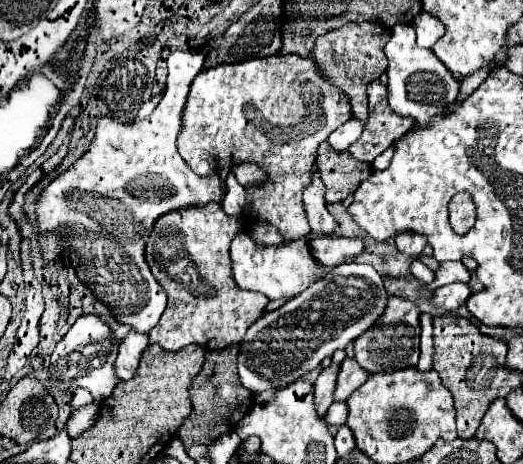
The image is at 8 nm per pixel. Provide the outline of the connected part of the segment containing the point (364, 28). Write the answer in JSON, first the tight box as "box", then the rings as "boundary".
{"box":[311,22,391,124],"boundary":[[[349,22],[339,30],[329,30],[327,34],[319,36],[313,50],[311,60],[315,60],[317,70],[341,90],[341,94],[347,94],[353,118],[361,120],[365,124],[367,120],[367,98],[365,88],[371,80],[379,78],[385,72],[385,54],[383,46],[389,42],[391,30],[387,26],[379,26],[379,22]]]}

